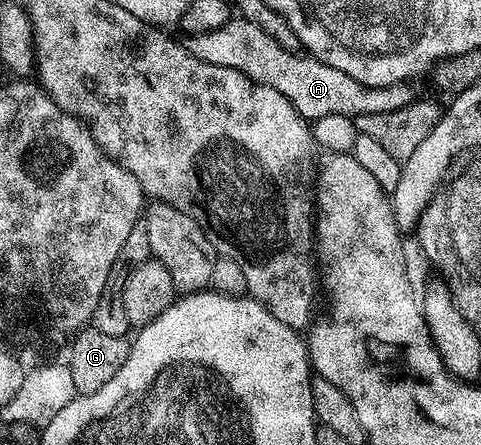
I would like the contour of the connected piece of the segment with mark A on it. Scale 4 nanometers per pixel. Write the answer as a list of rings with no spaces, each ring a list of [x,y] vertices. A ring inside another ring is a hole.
[[[233,18],[225,22],[225,26],[209,30],[209,34],[187,36],[185,43],[193,58],[201,58],[201,62],[213,62],[213,66],[229,66],[229,70],[237,70],[253,82],[285,94],[297,114],[304,116],[308,122],[326,118],[328,114],[345,114],[352,118],[361,114],[389,114],[389,110],[401,110],[401,106],[409,106],[413,99],[410,83],[380,88],[365,86],[357,82],[357,78],[349,78],[345,70],[337,70],[310,54],[285,50],[285,46],[269,38],[261,26],[253,26],[253,22],[242,18]]]

